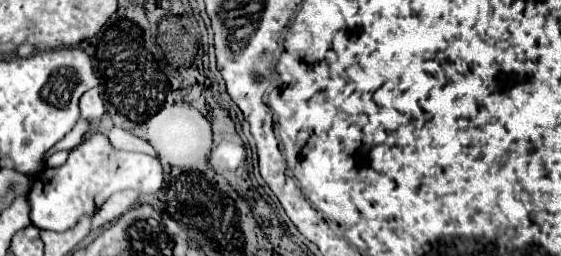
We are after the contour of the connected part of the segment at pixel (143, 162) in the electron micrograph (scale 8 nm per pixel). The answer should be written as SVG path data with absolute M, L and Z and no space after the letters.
M91 133L69 153L65 165L45 169L33 179L29 193L31 221L39 229L65 231L77 223L83 213L95 213L103 201L119 189L135 189L141 193L157 193L163 187L163 167L157 157L145 153L123 153L113 149L107 135Z

